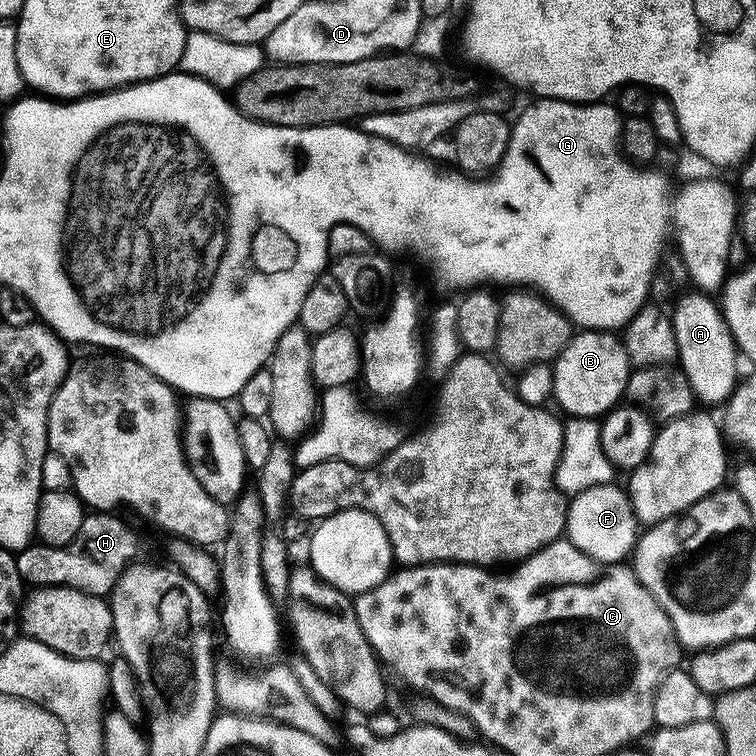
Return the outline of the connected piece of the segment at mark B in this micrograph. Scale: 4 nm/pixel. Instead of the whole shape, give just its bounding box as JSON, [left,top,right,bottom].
[552,330,629,418]

